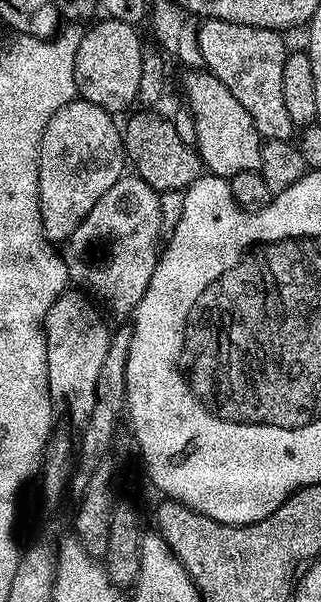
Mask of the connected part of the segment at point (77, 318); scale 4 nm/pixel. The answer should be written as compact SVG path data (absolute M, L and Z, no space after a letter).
M64 292L43 321L47 335L47 386L52 399L71 413L73 421L83 424L93 412L97 376L101 372L101 360L109 352L112 331L103 323L100 307L86 293L71 293Z

